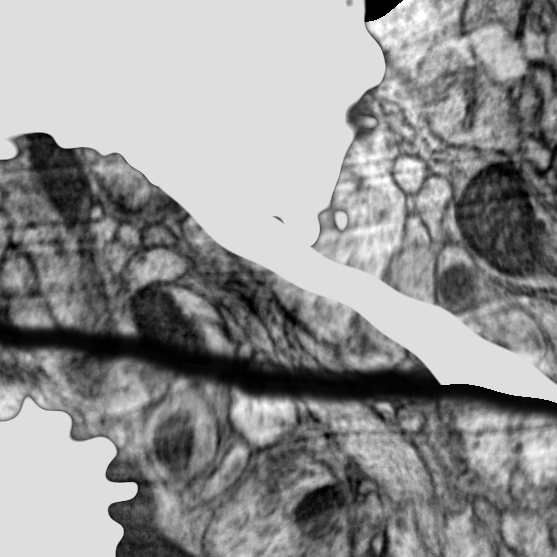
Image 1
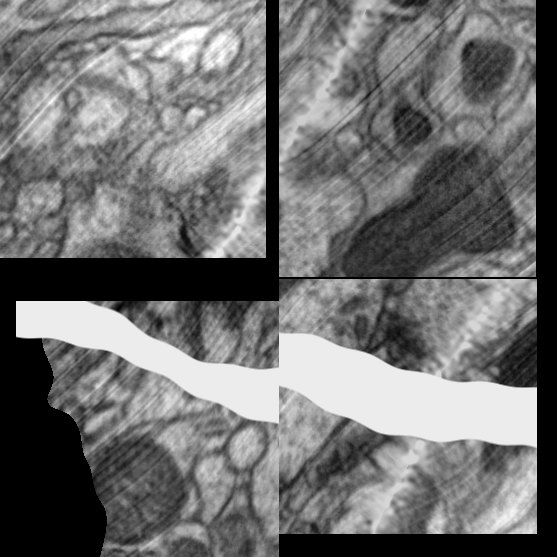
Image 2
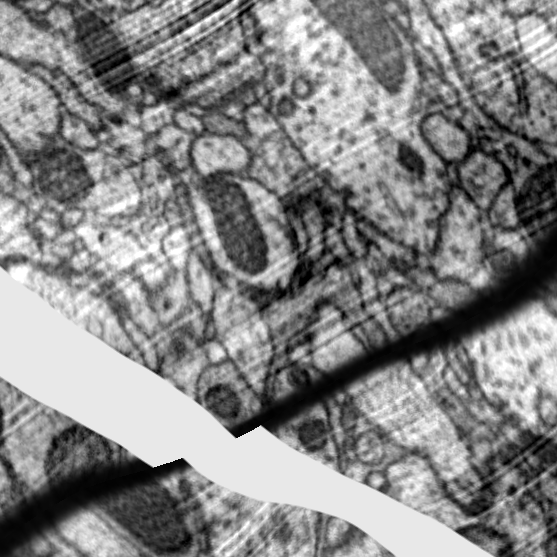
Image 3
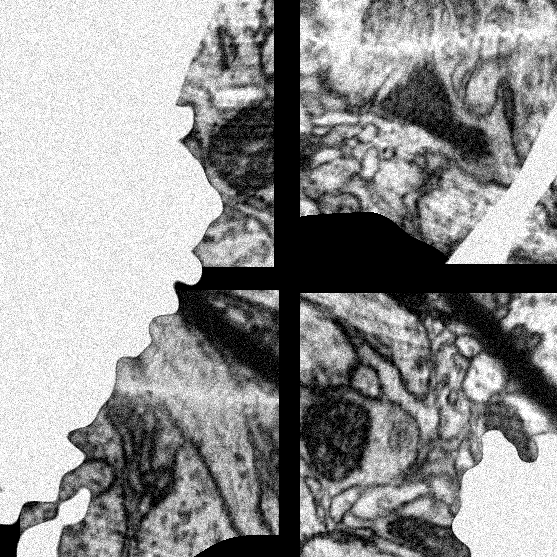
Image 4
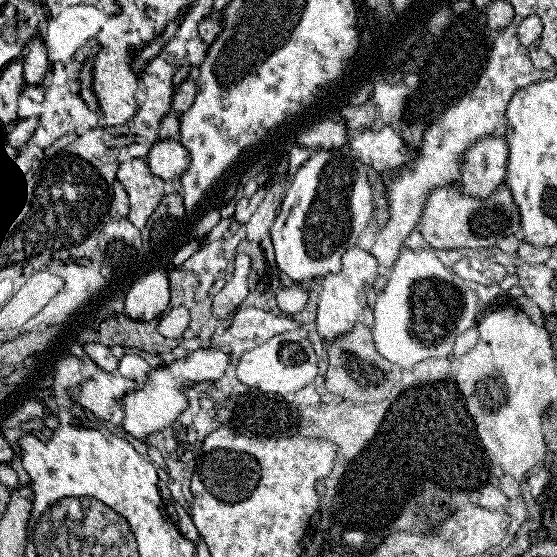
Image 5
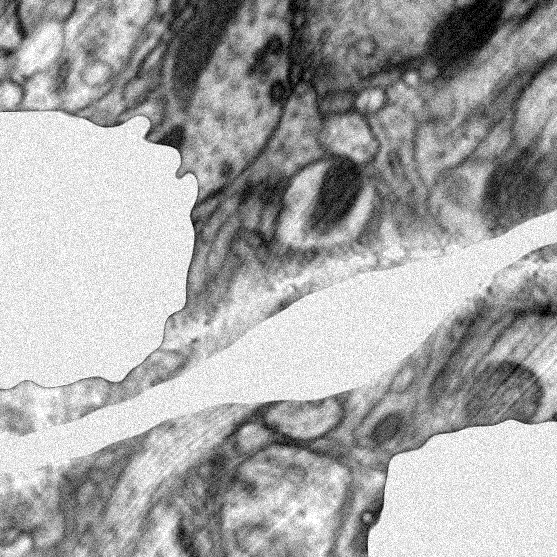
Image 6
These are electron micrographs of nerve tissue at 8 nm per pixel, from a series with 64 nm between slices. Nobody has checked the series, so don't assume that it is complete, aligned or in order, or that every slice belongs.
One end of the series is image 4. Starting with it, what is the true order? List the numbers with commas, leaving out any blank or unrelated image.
4, 6, 3, 1, 2, 5

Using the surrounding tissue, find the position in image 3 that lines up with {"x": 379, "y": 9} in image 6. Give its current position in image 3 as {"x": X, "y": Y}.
{"x": 172, "y": 41}

